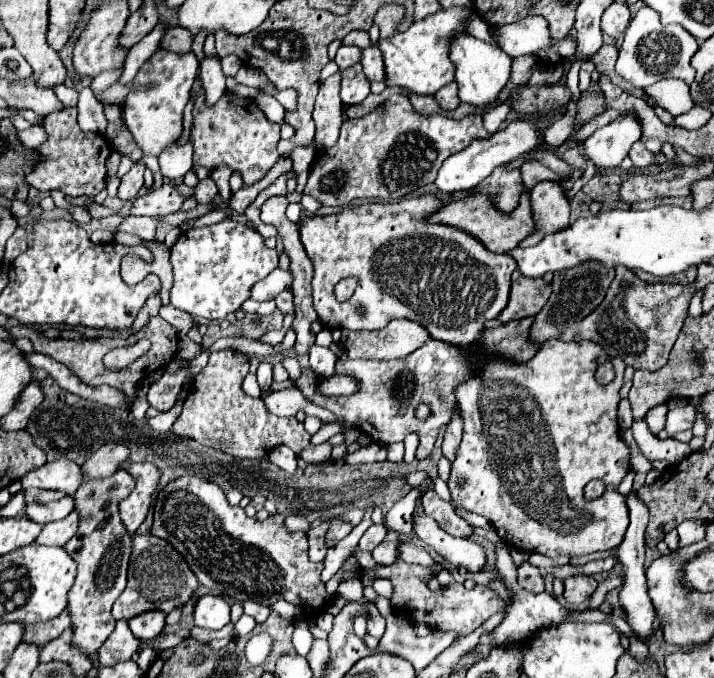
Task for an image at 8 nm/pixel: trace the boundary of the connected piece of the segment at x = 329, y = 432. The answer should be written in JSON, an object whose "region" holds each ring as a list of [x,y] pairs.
{"region":[[[338,422],[336,424],[324,424],[314,436],[312,436],[312,444],[322,444],[322,442],[326,442],[330,436],[334,436],[334,434],[342,434],[344,430],[342,430],[342,424],[338,426]]]}

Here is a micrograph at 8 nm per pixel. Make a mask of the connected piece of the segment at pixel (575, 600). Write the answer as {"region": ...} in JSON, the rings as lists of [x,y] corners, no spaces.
{"region":[[[578,574],[564,580],[564,598],[568,604],[582,604],[592,596],[598,582],[592,576]]]}

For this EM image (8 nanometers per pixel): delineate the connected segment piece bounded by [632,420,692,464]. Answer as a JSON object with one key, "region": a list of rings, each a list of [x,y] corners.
{"region":[[[634,420],[632,432],[634,432],[634,440],[636,440],[640,452],[652,462],[654,460],[666,460],[668,464],[676,464],[676,462],[688,458],[688,454],[692,454],[690,446],[680,442],[680,440],[674,440],[674,438],[660,440],[658,436],[654,436],[648,430],[644,420]]]}

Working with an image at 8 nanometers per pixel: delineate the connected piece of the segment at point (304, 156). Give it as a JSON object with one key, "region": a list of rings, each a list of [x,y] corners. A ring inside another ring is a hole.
{"region":[[[308,146],[308,148],[296,148],[290,156],[292,156],[292,162],[294,162],[294,170],[298,172],[298,188],[296,192],[302,192],[304,186],[306,186],[306,180],[308,180],[308,170],[310,170],[310,164],[314,160],[314,154],[316,154],[316,148],[314,146]]]}

